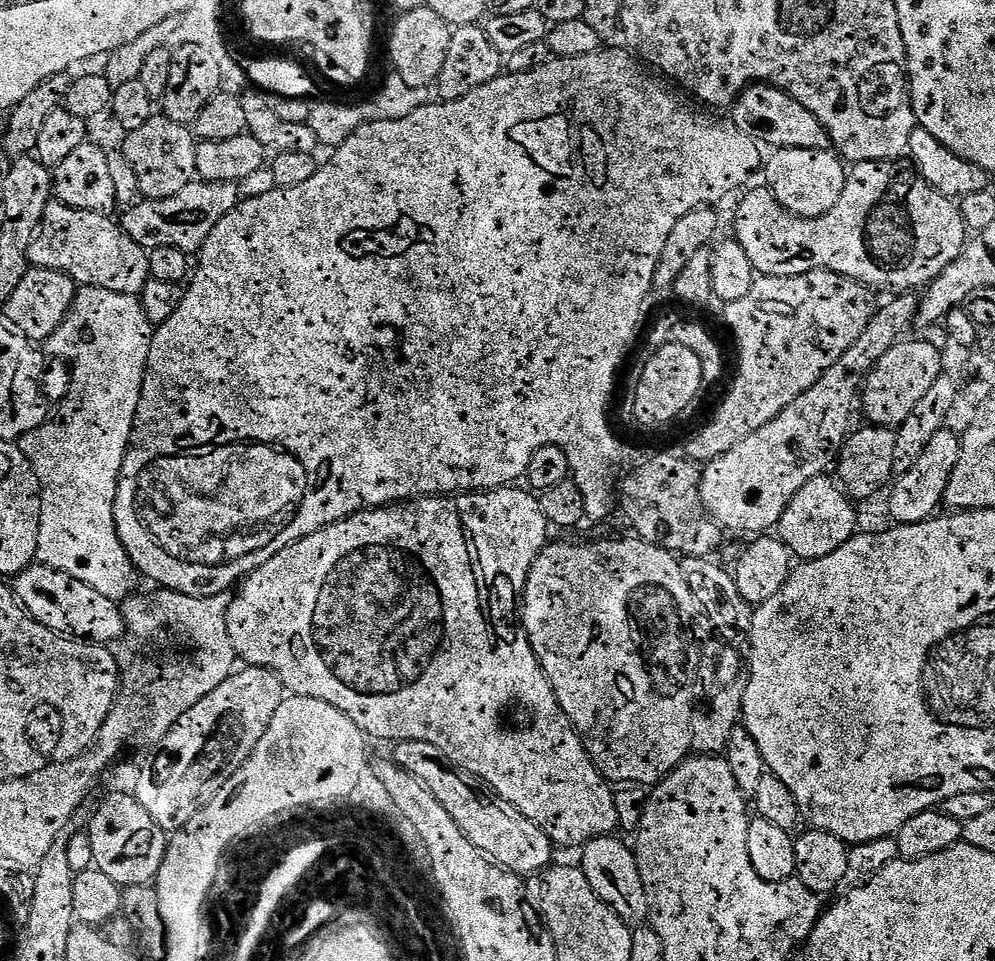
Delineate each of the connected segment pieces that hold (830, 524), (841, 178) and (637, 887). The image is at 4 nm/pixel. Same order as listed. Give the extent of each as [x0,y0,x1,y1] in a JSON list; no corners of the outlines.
[[780,475,857,561],[766,147,847,217],[582,834,650,926]]

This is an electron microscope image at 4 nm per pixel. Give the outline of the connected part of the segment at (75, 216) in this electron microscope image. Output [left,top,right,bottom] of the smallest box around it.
[28,198,152,296]

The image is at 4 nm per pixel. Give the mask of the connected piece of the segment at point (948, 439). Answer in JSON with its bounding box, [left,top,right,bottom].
[890,430,961,525]

